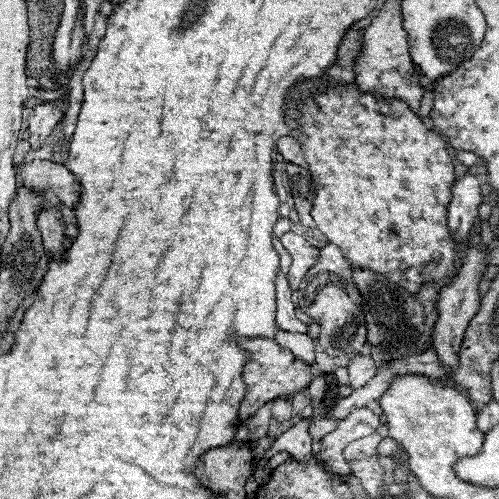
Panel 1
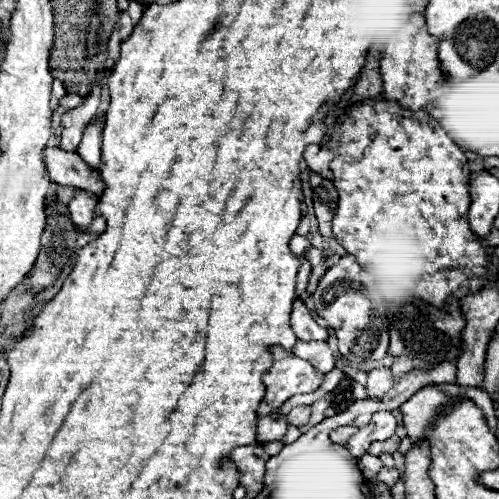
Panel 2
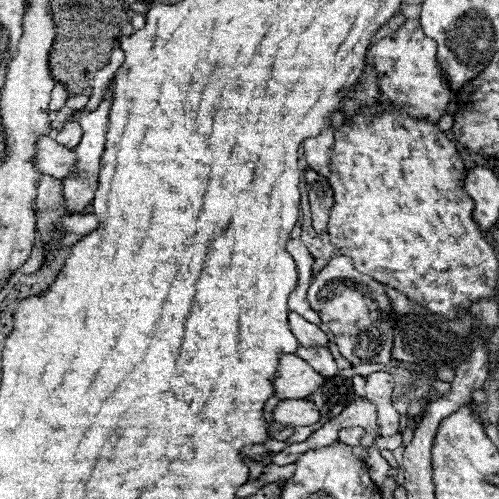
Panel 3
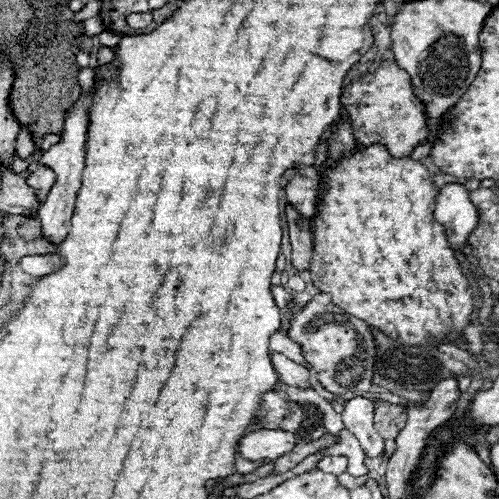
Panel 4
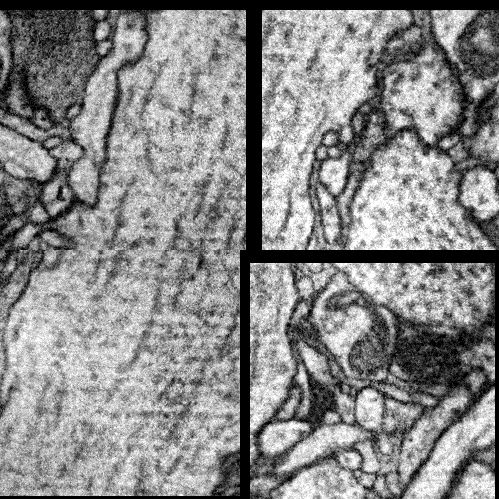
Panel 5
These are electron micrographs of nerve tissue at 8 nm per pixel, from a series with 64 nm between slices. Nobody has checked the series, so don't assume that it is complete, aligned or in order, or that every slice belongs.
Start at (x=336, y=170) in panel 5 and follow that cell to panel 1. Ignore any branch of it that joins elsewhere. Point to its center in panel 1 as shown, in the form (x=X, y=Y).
(x=290, y=149)

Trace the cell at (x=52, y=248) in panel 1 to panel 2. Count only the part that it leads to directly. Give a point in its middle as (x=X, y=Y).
(x=81, y=209)

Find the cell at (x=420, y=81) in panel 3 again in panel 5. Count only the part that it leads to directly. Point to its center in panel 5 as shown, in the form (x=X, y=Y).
(x=419, y=93)

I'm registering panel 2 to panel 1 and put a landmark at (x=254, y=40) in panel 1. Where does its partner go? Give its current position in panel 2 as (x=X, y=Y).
(x=285, y=44)

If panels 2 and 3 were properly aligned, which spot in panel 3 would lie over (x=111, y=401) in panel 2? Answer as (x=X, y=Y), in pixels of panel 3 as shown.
(x=107, y=402)

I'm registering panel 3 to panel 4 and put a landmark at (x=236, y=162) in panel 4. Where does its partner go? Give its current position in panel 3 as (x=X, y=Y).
(x=259, y=129)

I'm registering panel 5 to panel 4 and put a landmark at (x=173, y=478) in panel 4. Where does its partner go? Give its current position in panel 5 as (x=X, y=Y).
(x=187, y=451)

